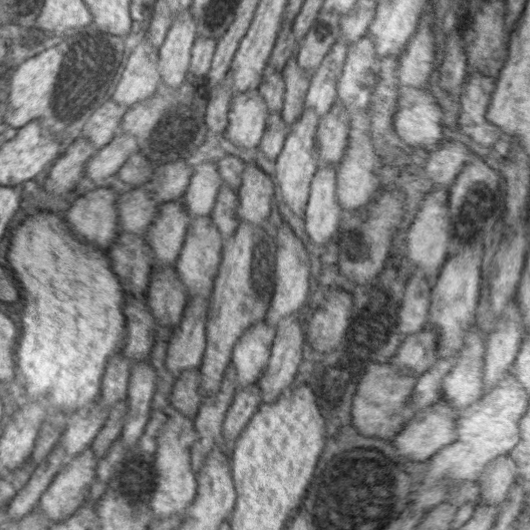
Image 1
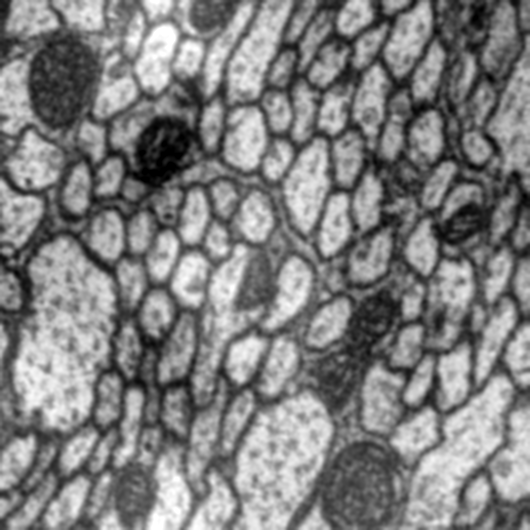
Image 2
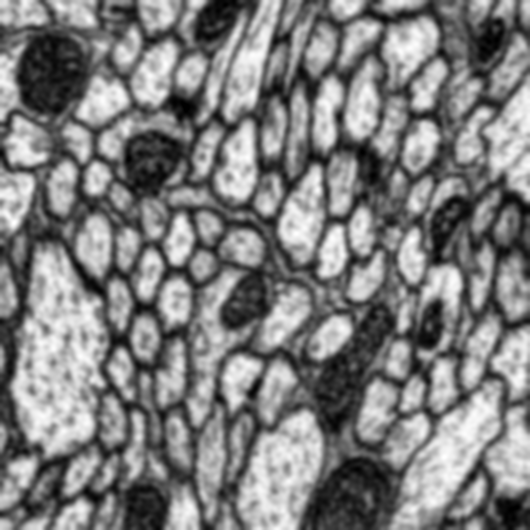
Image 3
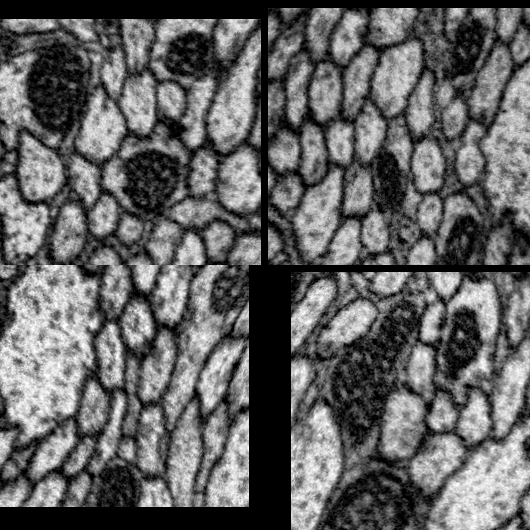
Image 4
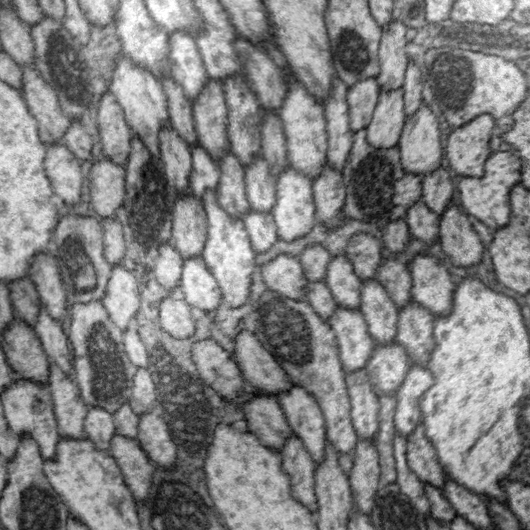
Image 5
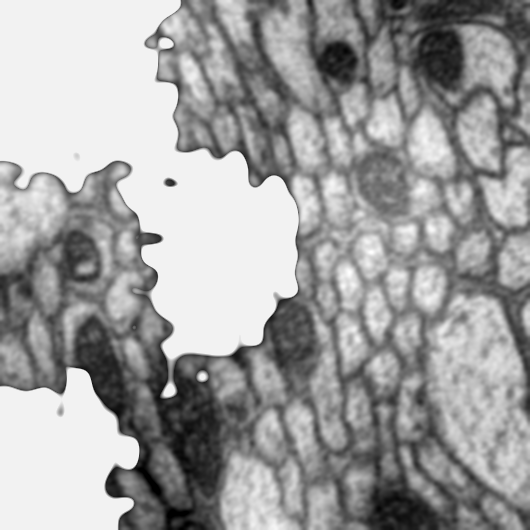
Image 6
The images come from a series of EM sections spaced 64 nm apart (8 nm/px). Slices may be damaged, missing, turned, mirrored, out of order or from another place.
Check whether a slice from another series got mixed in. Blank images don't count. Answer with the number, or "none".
none

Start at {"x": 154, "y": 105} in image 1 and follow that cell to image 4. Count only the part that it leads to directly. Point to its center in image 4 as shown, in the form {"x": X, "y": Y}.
{"x": 150, "y": 174}

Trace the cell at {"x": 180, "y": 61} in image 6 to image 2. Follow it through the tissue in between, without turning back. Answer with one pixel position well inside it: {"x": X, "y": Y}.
{"x": 361, "y": 10}

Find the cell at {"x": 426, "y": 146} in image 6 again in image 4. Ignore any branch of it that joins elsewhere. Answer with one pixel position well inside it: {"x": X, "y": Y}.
{"x": 106, "y": 124}

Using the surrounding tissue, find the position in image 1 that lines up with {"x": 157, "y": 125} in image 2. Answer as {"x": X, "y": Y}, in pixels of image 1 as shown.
{"x": 167, "y": 120}

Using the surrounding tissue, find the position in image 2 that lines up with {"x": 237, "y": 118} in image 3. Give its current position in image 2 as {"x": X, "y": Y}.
{"x": 235, "y": 110}

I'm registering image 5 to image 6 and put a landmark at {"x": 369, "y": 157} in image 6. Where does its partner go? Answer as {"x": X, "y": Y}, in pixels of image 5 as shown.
{"x": 367, "y": 166}

